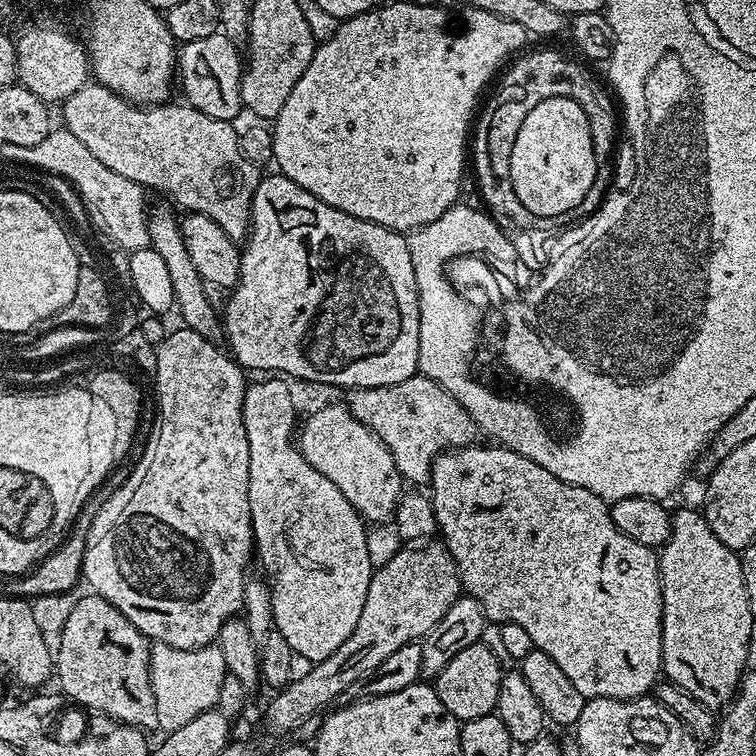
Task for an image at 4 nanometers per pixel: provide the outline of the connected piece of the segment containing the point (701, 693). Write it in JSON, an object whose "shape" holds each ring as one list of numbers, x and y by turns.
{"shape":[[680,508,677,512,671,513,672,533,670,538,664,543,663,548,659,549,658,559,660,562,660,585,662,586,662,672,671,683,677,688,683,690,686,694,690,694,694,698,698,698,698,702,702,702,708,708,720,710,727,705,728,701,736,694,736,689,740,686,740,679,744,677,748,660,748,643,752,640,752,624,754,617,750,614,750,602,746,598,746,586,744,585,744,565,741,557,735,551,726,546,722,546,722,542,718,542,718,538,714,538,714,530,710,530,710,526,706,522,703,511,692,508]]}

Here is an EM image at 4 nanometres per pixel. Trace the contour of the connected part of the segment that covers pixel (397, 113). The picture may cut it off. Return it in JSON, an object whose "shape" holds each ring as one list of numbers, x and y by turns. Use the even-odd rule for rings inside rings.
{"shape":[[385,2,380,8,372,8,369,12,351,16,340,23,338,30,329,40,317,43,314,58,310,66,306,66,306,74,302,74,302,78,294,82,294,90,290,90,290,98,286,98,282,110,271,125,273,146,270,155,276,159,276,164,280,167,277,168,279,175,290,178,290,182,314,194,314,198,354,218,369,220,383,228,390,228,393,232,408,234,434,222,434,218,442,218,442,214,446,214,446,210,450,210,453,204,461,199,460,183,464,180,464,151,467,153,470,148,470,129,474,124,478,101,485,95,490,81,501,71,505,61,519,53,516,51,523,46,524,40,526,41,526,34,522,26,518,26,518,22,506,22,506,18,497,18,495,14,486,14,486,10,478,10,471,6,465,6,457,16,451,16,443,6,431,8,418,6,414,2,408,4]]}

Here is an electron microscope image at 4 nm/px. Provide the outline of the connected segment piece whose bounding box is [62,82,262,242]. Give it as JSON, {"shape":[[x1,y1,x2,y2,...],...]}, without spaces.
{"shape":[[92,82,63,101,62,122,76,138,85,143,98,162,110,166,110,170,122,174,122,178,130,178,130,182,140,184,146,190,152,191,153,188,156,192,168,192,174,203,185,208,185,213,202,214,210,218,210,222,218,222,218,226,222,226,232,240,243,241,252,226,254,190,258,190,262,172,244,157,247,155,240,146,239,131,235,130,236,126,231,121,210,118,187,104,172,103,145,108,131,104,110,89]]}

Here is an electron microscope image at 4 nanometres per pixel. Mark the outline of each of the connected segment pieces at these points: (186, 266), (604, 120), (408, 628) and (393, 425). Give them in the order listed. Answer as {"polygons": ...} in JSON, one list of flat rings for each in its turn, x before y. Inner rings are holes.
{"polygons":[[[160,208,153,211,148,218,148,229,150,230,150,247,159,254,166,262,166,267,170,270,170,282,174,282,174,294,176,295,176,308,185,325,195,330,198,334,209,338,216,338,222,332,222,320,212,309,212,304,208,301,209,289,201,280,198,270,194,270,194,262,190,260,190,254,186,250,184,235,180,232,180,220,172,212]],[[546,50,529,51,523,59,524,72,520,72,520,88,544,88,546,98,548,98,548,92,553,92,555,96,565,96,578,102,578,106,586,110,586,118,592,127,594,139,600,144,600,164,596,167,596,184,590,186,582,208,583,211,588,211,588,214,595,213,612,188,611,158,618,143,618,137,616,137,616,132,618,136,618,108,614,103,613,93,609,91,601,77,600,81,590,69,583,68,584,64,579,59,567,60,560,52],[536,60,540,60,540,64,536,64]],[[424,542,419,546,401,547,400,552,394,554,394,558,390,558,390,562,386,562,381,568,373,571,370,578,370,590,366,590,366,606,362,606,362,614,358,618,358,626,354,626,354,634,350,634,350,638,346,638,346,642,342,642,342,646,338,646,338,650,334,650,330,658,315,661,306,678,293,680,273,695,276,697,269,702,268,709,264,712,264,724,269,728,265,729,272,734,290,732,294,728,299,729,305,721,320,714,316,712,323,713,329,706,335,705,337,703,335,700,340,695,343,697,351,684,359,684,375,668,382,666,382,662,386,662,386,658,390,658,390,654,394,654,398,646,423,641,428,632,434,630,438,622,442,622,446,610,450,610,450,606,454,606,454,602,460,599,461,595,460,571,447,544]],[[422,375,406,378,394,386,354,388,347,393,346,406,390,450,401,477,409,485,424,486,432,479,432,462,445,450,466,448,477,443,474,418,438,382]]]}

